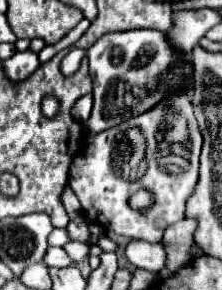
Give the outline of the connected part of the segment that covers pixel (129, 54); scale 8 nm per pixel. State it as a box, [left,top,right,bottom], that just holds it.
[86,29,192,133]

